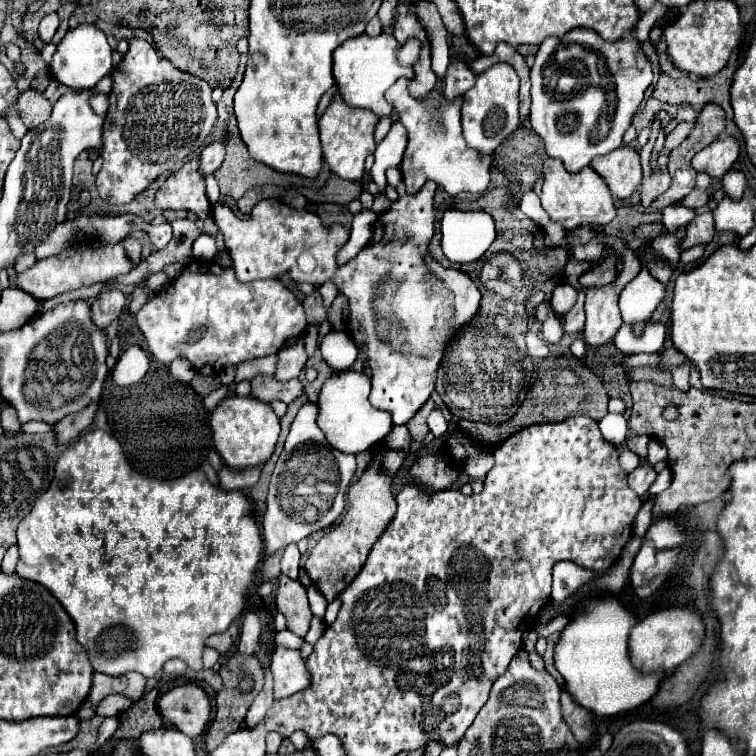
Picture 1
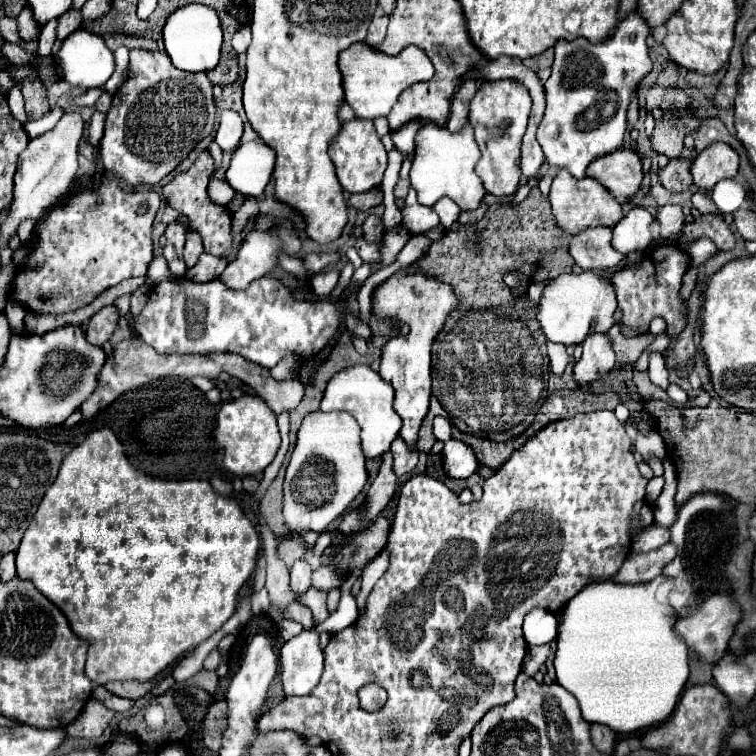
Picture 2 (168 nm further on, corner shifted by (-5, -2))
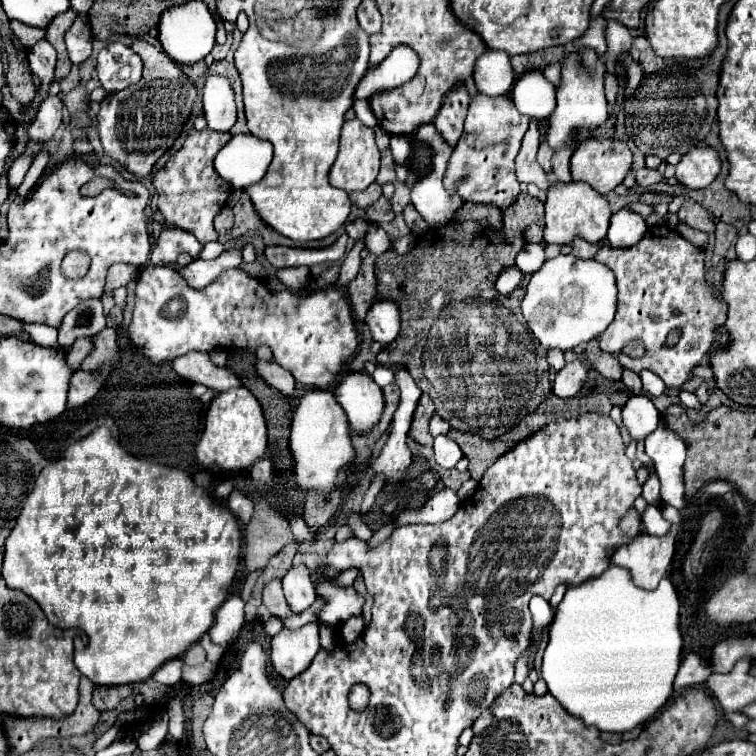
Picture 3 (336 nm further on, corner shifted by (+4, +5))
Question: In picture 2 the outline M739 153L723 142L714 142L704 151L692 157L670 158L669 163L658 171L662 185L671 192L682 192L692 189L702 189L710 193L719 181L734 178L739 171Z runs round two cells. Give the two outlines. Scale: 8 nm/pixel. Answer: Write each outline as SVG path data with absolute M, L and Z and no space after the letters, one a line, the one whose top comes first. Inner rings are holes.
M714 142L694 155L691 167L694 189L711 189L719 181L734 178L739 171L739 153L723 142Z
M692 157L670 158L669 163L658 171L662 185L671 192L682 192L694 189L691 167Z

